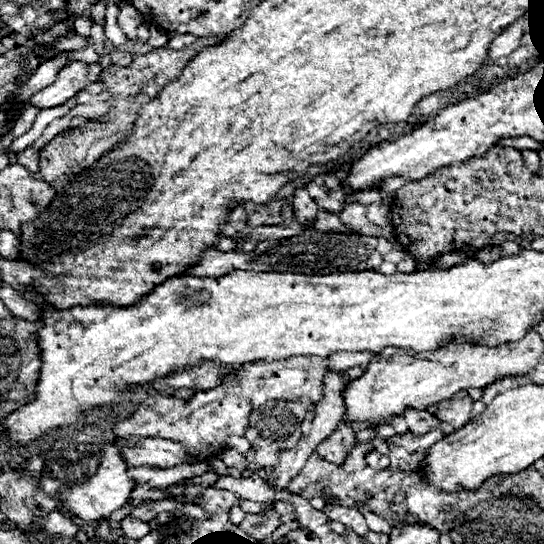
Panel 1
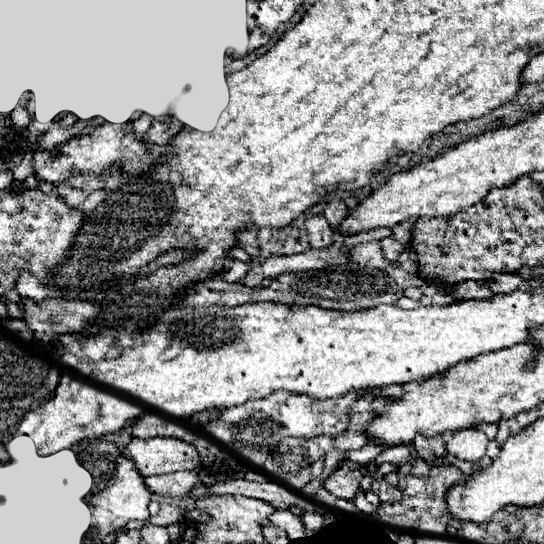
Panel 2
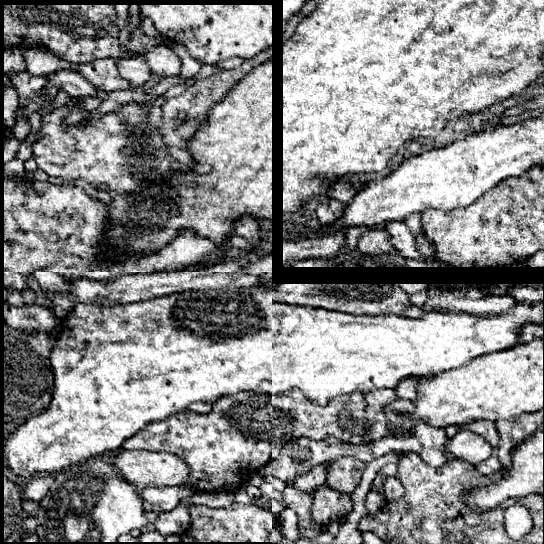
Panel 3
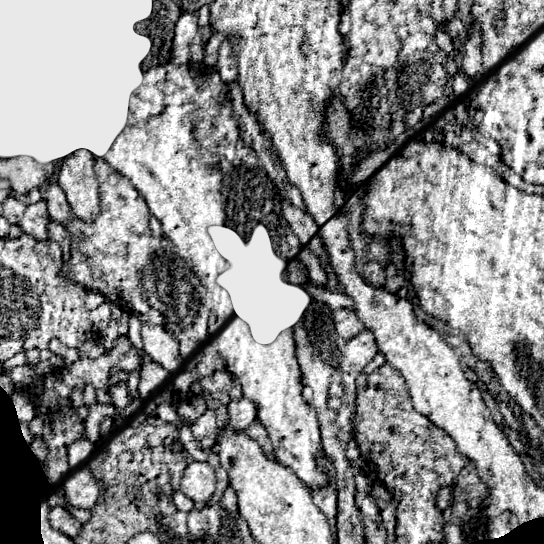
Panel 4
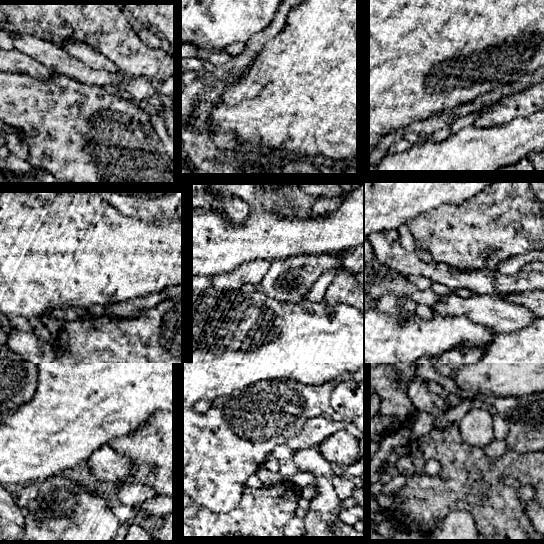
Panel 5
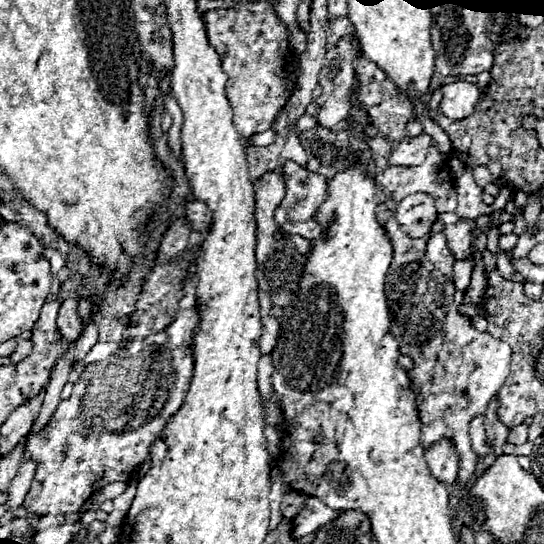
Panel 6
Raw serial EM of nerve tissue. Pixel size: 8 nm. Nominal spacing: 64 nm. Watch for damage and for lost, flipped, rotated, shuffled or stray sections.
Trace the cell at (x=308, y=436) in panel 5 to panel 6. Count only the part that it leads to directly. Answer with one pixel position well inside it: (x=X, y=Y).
(x=441, y=255)

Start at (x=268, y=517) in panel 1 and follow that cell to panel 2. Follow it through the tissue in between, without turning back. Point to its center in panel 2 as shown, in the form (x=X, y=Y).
(x=277, y=537)

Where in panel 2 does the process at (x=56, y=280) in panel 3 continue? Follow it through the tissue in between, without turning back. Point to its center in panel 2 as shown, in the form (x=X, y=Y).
(x=27, y=286)

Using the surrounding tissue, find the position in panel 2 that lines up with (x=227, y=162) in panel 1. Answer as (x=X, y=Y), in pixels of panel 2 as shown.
(x=248, y=190)

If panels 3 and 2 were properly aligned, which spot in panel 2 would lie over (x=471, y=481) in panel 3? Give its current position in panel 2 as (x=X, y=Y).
(x=467, y=482)

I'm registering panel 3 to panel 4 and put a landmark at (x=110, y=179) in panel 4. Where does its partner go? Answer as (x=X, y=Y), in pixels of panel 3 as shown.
(x=145, y=439)

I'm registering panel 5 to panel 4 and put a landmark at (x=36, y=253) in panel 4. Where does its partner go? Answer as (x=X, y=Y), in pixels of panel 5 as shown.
(x=195, y=525)

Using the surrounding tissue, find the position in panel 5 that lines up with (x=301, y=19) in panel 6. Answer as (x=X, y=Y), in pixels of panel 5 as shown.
(x=528, y=264)

